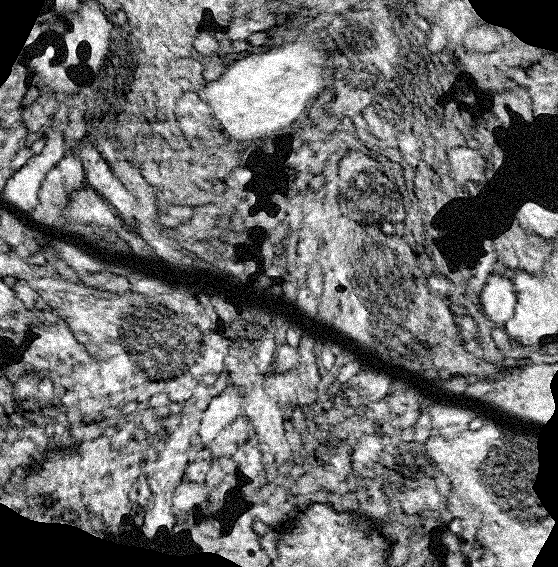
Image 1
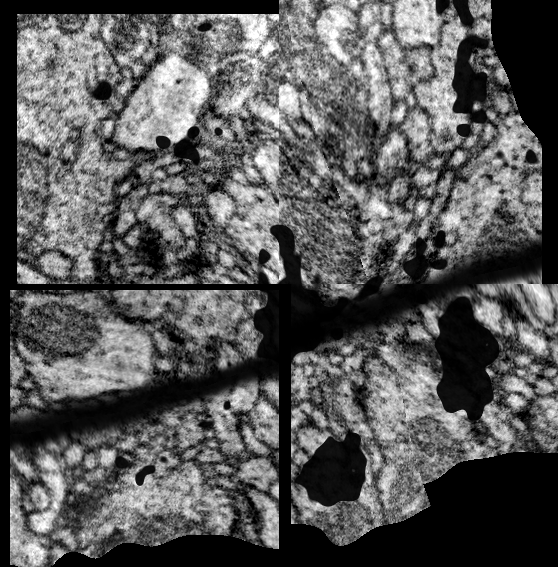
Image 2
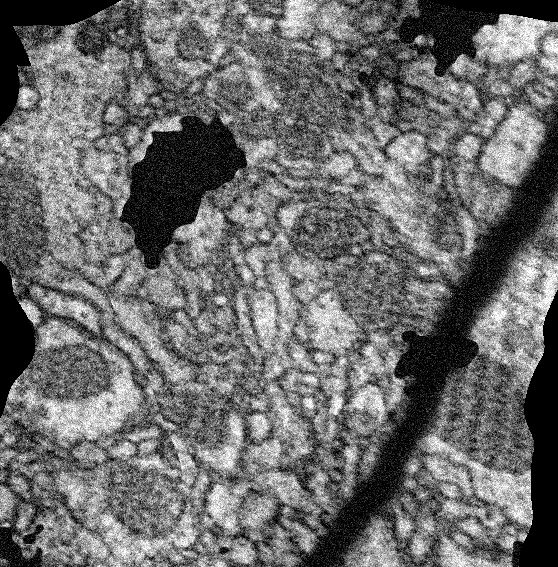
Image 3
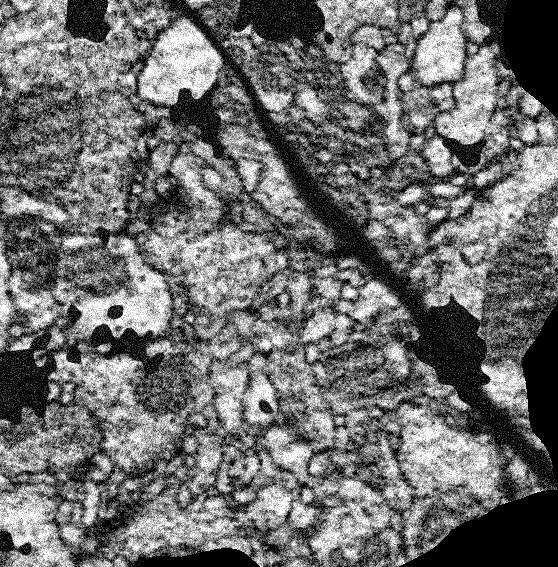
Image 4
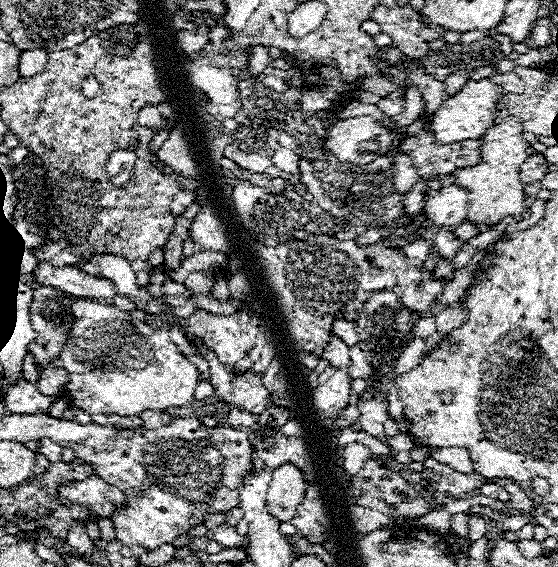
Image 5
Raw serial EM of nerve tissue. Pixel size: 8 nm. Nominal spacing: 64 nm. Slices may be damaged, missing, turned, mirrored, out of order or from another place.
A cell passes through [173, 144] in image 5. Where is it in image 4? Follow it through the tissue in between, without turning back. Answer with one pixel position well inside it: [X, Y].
[183, 66]

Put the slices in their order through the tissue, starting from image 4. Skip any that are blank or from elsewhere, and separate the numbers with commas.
4, 2, 5, 1, 3

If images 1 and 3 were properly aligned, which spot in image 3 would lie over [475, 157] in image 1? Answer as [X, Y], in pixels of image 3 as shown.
[415, 139]

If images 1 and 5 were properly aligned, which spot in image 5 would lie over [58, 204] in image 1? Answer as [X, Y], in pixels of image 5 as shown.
[54, 324]

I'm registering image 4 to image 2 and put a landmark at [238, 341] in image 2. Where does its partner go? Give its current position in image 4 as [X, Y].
[248, 296]

